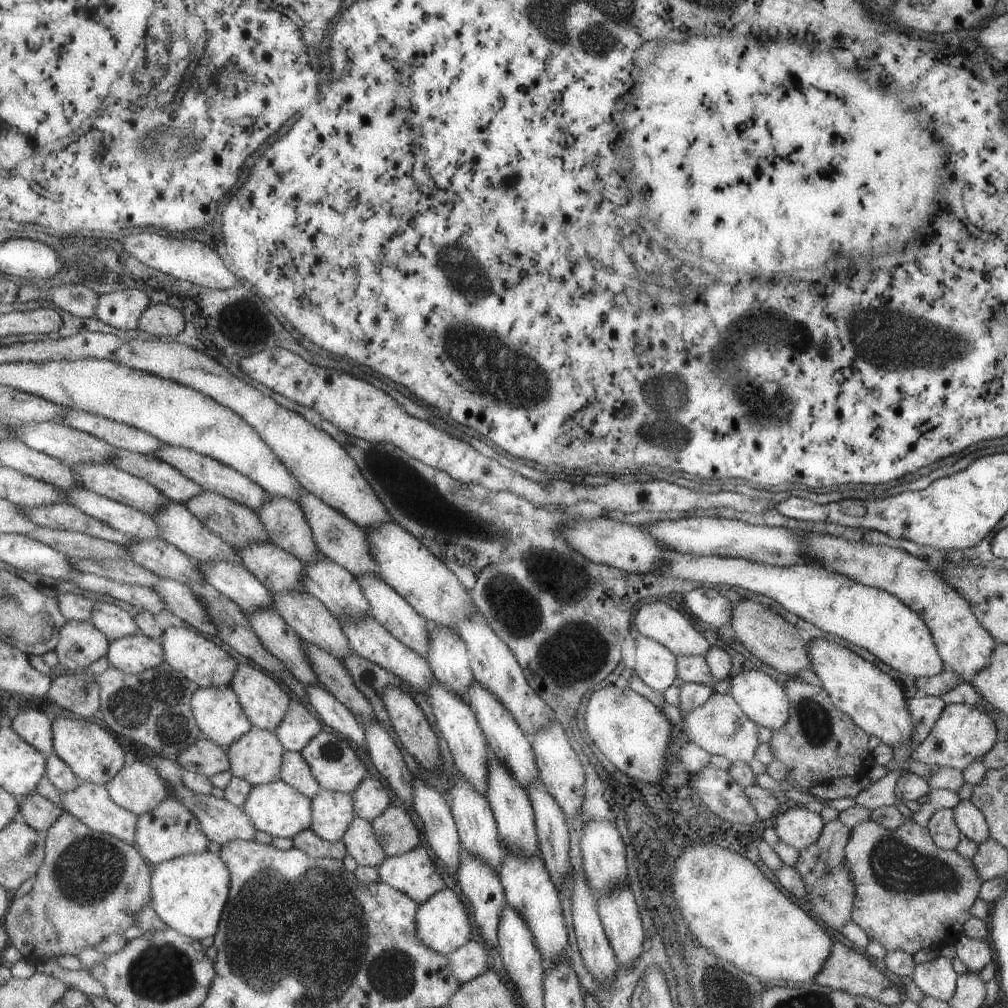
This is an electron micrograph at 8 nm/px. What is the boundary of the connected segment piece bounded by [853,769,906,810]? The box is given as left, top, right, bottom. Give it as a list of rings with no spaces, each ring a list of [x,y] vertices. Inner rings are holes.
[[[893,770],[885,776],[870,784],[865,790],[853,797],[855,806],[863,806],[873,810],[883,806],[895,806],[897,800],[894,796],[895,782],[906,770]]]

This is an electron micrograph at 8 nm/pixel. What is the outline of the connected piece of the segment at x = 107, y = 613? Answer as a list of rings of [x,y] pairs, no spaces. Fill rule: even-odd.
[[[95,602],[91,622],[99,627],[111,642],[127,636],[135,636],[141,631],[139,623],[135,622],[134,614],[107,602]]]

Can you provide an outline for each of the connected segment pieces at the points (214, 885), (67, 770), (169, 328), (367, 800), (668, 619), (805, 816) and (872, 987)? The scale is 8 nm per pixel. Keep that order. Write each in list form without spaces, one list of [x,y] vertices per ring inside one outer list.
[[[207,850],[197,854],[185,854],[185,856],[179,856],[153,866],[153,871],[153,880],[151,880],[153,900],[150,905],[167,923],[167,926],[197,940],[203,940],[207,936],[215,936],[219,932],[219,922],[223,918],[227,902],[230,901],[231,892],[230,866],[223,862],[220,853]]]
[[[82,717],[62,718],[54,721],[55,754],[47,758],[47,777],[63,792],[75,790],[82,781],[98,785],[109,784],[130,761],[123,744],[103,726],[83,720]]]
[[[151,304],[139,326],[141,330],[155,336],[176,336],[187,328],[183,312],[177,312],[167,304]]]
[[[367,776],[352,795],[356,816],[370,821],[379,818],[391,806],[391,790],[377,778]]]
[[[647,602],[645,606],[640,606],[638,613],[635,614],[634,625],[635,633],[655,639],[676,657],[689,655],[703,657],[710,647],[709,642],[691,627],[685,614],[681,614],[680,610],[671,608],[663,602]]]
[[[797,806],[775,815],[774,829],[779,841],[785,842],[795,850],[811,846],[823,828],[821,816],[816,808]]]
[[[833,941],[833,944],[831,944],[827,960],[823,962],[823,968],[815,974],[813,982],[831,988],[831,990],[837,989],[853,996],[871,998],[871,1000],[876,1000],[884,1005],[898,1005],[904,998],[901,988],[892,985],[887,980],[887,976],[883,976],[875,966],[869,964],[869,960],[863,954],[855,952],[854,948],[843,946],[838,941]]]

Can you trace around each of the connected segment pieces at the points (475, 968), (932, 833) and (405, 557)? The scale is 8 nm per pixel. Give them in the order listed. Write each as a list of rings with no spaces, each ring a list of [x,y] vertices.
[[[470,940],[449,954],[449,970],[463,984],[481,976],[489,966],[491,949],[483,942]]]
[[[935,810],[925,827],[935,846],[943,850],[953,850],[957,846],[960,832],[955,826],[952,810]]]
[[[397,521],[387,522],[375,530],[369,530],[371,550],[379,560],[381,576],[390,583],[415,610],[437,626],[447,626],[459,635],[465,620],[478,611],[471,592],[463,586],[458,574],[435,556],[411,531],[405,530]]]

